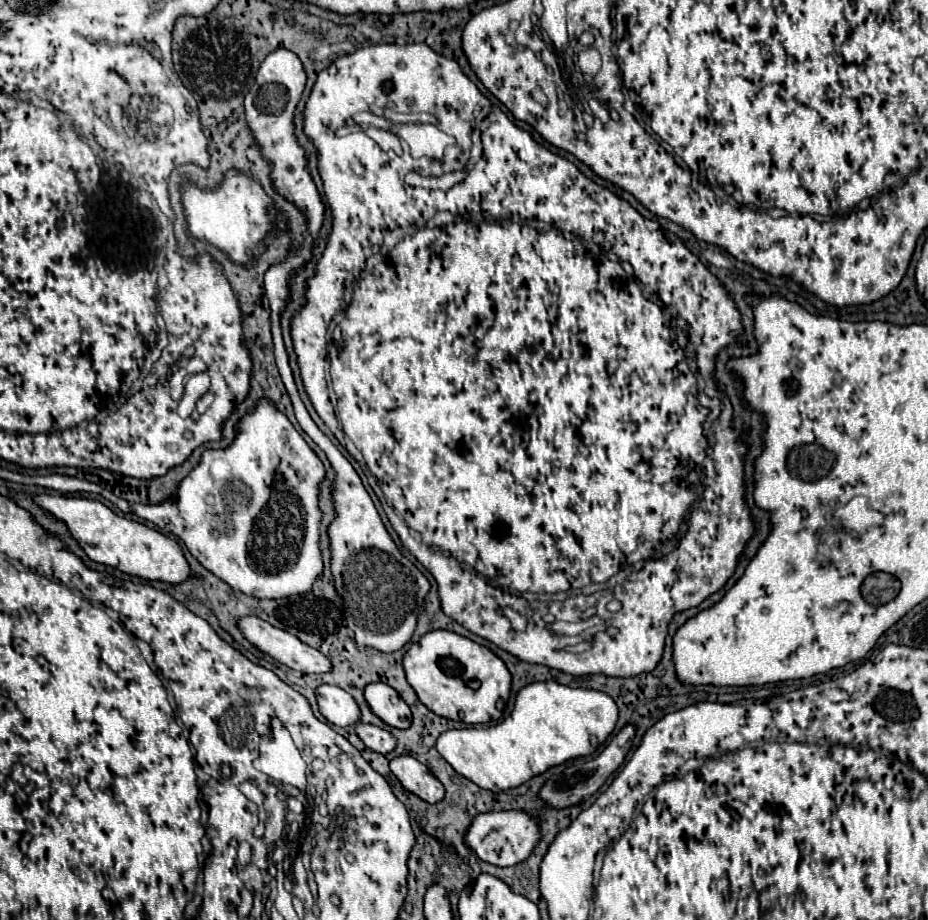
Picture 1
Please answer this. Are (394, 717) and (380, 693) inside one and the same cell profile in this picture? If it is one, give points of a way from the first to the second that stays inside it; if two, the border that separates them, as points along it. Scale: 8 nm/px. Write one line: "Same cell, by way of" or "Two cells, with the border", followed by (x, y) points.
Same cell, by way of (380, 707)

